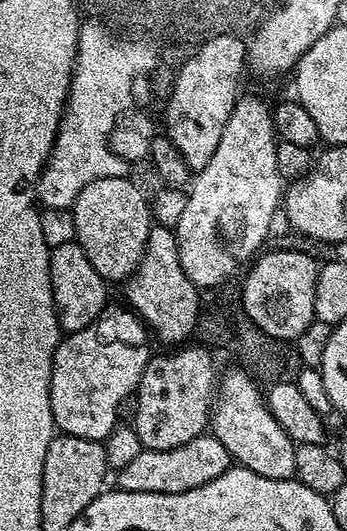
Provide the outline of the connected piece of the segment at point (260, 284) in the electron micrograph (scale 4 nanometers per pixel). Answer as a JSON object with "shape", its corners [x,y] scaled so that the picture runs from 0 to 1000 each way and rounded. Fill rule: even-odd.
{"shape":[[[781,471],[732,488],[735,503],[695,531],[695,567],[706,588],[775,633],[847,640],[908,605],[902,557],[914,493],[862,471]],[[749,484],[749,486],[746,486]],[[746,486],[746,488],[744,488]]]}

